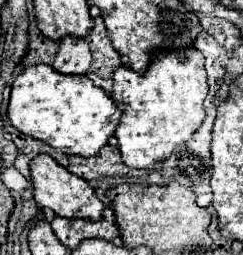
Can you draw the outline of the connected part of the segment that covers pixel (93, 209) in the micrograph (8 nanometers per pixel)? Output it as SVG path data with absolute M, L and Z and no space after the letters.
M39 154L31 160L31 182L33 182L33 198L37 206L51 208L57 216L65 218L85 218L85 220L101 220L103 212L103 202L95 196L93 188L81 180L79 176L71 174L69 170L61 168L49 154Z

